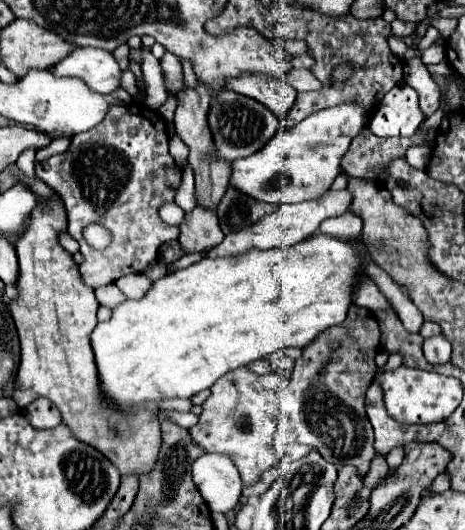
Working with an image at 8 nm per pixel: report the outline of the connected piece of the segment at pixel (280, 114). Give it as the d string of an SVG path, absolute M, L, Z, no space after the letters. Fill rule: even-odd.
M240 75L238 79L230 79L226 87L264 103L268 109L276 113L278 119L286 117L298 93L286 81L276 79L272 75Z

